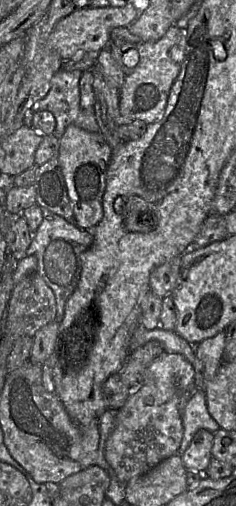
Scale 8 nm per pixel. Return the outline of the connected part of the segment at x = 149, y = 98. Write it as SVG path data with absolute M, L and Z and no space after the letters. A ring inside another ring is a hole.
M173 25L161 39L155 42L143 42L140 45L138 50L139 62L133 71L125 76L124 84L119 90L119 109L124 121L141 120L146 124L152 124L163 117L170 90L181 69L181 65L174 62L170 57L170 49L178 43L180 35L181 29Z

